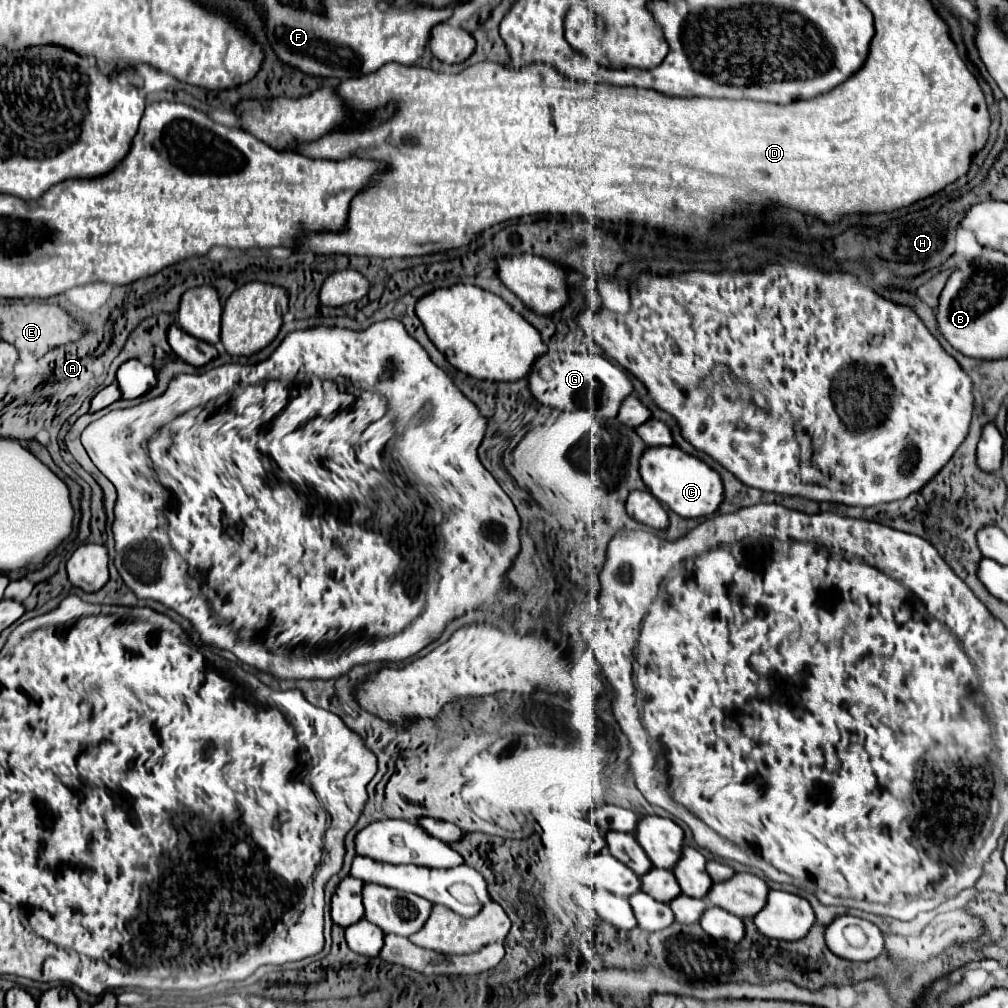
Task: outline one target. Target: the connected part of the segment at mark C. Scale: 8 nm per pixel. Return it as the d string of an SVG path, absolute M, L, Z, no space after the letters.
M676 445L672 447L648 447L640 457L640 475L650 493L662 501L668 509L682 517L706 517L712 515L722 501L720 475L704 461L684 453Z

